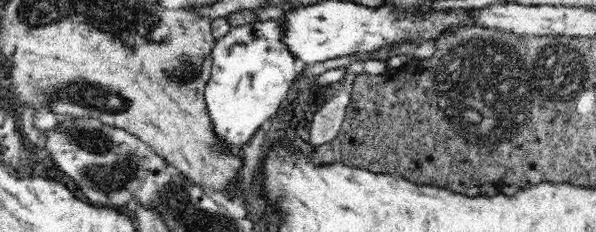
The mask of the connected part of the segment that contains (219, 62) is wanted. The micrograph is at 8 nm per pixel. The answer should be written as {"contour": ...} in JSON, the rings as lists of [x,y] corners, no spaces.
{"contour":[[[282,19],[255,20],[243,26],[232,27],[223,38],[217,39],[212,52],[213,67],[210,80],[205,82],[204,90],[214,133],[218,135],[225,150],[241,151],[241,145],[253,136],[255,130],[268,126],[269,120],[277,115],[282,106],[282,100],[295,82],[297,59],[291,55],[291,50],[287,50],[286,30],[287,26]]]}

